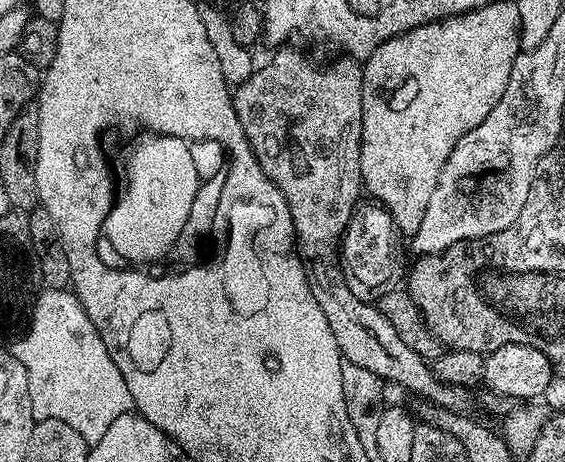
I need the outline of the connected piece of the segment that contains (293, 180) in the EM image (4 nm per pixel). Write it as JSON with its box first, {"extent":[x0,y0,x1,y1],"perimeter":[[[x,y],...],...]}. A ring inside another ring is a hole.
{"extent":[233,44,466,411],"perimeter":[[[286,44],[274,54],[271,62],[266,62],[257,67],[248,80],[237,83],[236,89],[233,91],[234,107],[236,108],[236,116],[240,120],[240,124],[244,128],[244,136],[248,136],[252,152],[256,156],[256,160],[260,164],[260,168],[264,168],[264,172],[268,176],[268,180],[272,180],[272,184],[276,184],[276,188],[280,188],[280,192],[284,196],[284,200],[288,204],[288,212],[292,216],[292,224],[294,225],[294,236],[296,239],[296,249],[298,257],[302,260],[302,267],[308,276],[308,288],[312,288],[312,296],[316,296],[316,304],[320,304],[321,310],[324,312],[325,318],[328,319],[328,328],[332,328],[332,336],[336,336],[336,344],[340,348],[343,359],[354,364],[361,364],[364,368],[368,368],[370,372],[376,372],[376,376],[380,376],[383,382],[398,386],[403,386],[406,390],[411,390],[414,394],[426,398],[427,403],[435,406],[443,406],[445,410],[465,411],[466,394],[465,389],[448,386],[445,382],[441,382],[435,376],[431,363],[425,358],[421,358],[416,352],[412,352],[412,348],[408,348],[408,344],[404,344],[404,340],[400,340],[398,335],[392,328],[392,324],[388,324],[388,320],[384,320],[384,316],[379,312],[377,305],[373,302],[365,302],[360,300],[360,296],[356,296],[348,288],[348,280],[342,271],[342,236],[346,233],[346,225],[349,224],[350,218],[353,216],[356,207],[359,205],[358,193],[363,193],[362,173],[360,172],[360,148],[362,147],[362,89],[364,88],[364,80],[362,79],[363,63],[357,58],[349,56],[338,56],[331,66],[317,66],[312,59],[306,54],[301,54],[298,50],[293,50],[293,45]]]}

